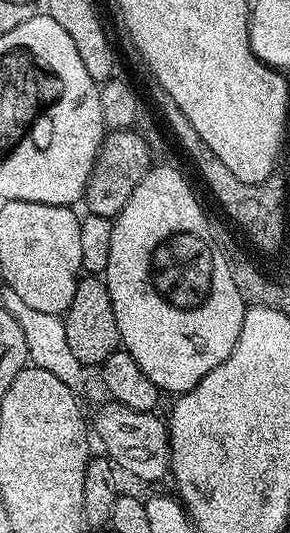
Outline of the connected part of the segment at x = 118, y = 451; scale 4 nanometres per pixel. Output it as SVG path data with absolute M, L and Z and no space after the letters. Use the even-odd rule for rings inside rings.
M107 403L96 413L94 433L104 444L103 452L114 462L117 470L129 473L140 481L160 481L169 476L172 449L168 445L168 426L156 418L155 412L134 411L125 405Z

